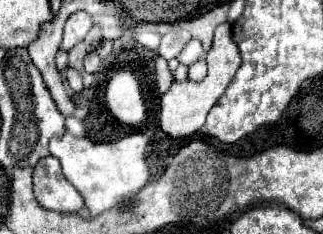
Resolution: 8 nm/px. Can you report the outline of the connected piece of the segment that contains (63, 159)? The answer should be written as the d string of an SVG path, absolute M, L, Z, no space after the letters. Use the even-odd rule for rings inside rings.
M139 131L108 143L94 143L88 137L78 139L70 133L64 133L62 139L50 141L50 153L62 163L64 177L80 191L90 215L98 217L104 211L126 205L150 181L145 157L146 143L148 139Z

